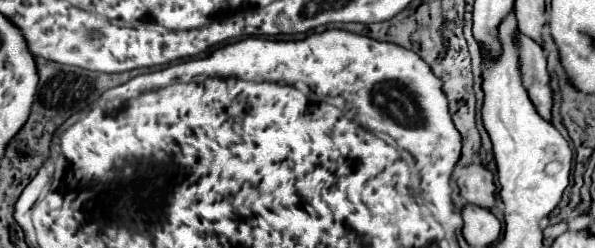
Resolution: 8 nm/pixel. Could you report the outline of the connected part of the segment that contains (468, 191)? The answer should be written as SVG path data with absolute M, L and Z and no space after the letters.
M470 163L456 179L460 195L478 207L490 209L496 203L494 175L482 163Z

